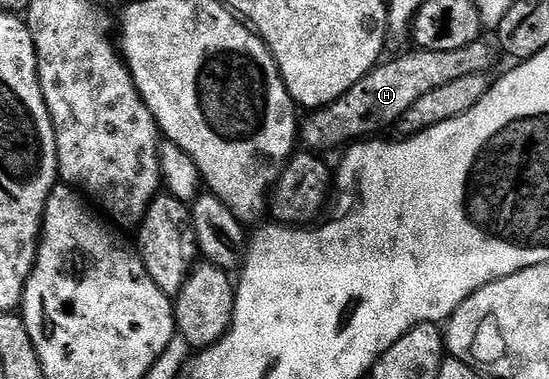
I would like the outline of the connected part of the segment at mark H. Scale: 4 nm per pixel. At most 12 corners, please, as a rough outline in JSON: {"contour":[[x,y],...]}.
{"contour":[[496,46],[419,49],[302,118],[311,151],[398,126],[429,91],[490,74]]}

